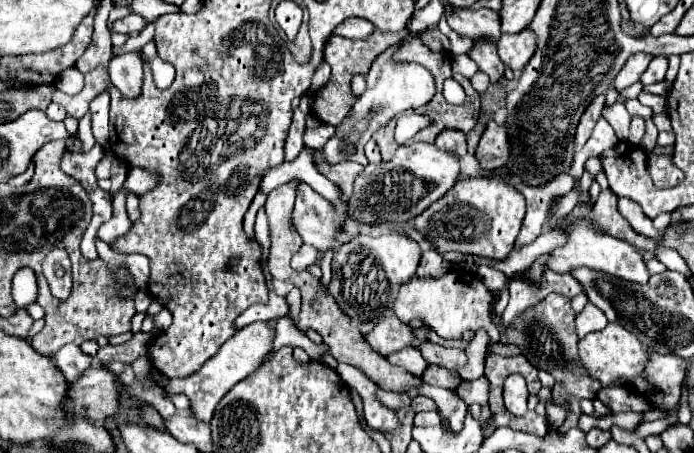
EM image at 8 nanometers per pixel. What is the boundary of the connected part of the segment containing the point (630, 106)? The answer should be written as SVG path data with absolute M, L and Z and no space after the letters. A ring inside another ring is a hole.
M629 99L625 102L625 107L628 109L628 113L631 116L644 117L644 119L650 119L654 113L650 107L644 107L642 103L639 103L638 99Z

